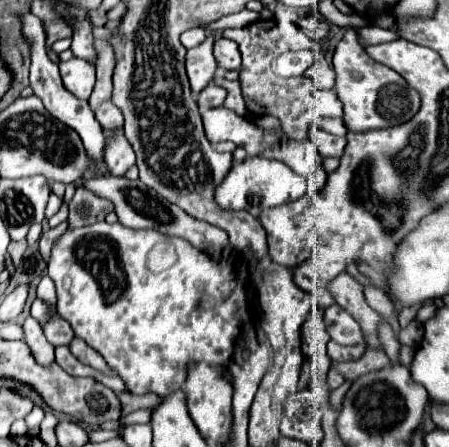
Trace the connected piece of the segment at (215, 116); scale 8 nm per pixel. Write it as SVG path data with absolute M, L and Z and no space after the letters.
M216 107L216 109L206 109L202 113L204 121L204 131L208 133L210 143L220 143L220 141L232 141L238 147L246 149L248 155L262 153L270 145L282 139L282 133L264 133L258 125L250 123L248 119L236 115L228 107Z

